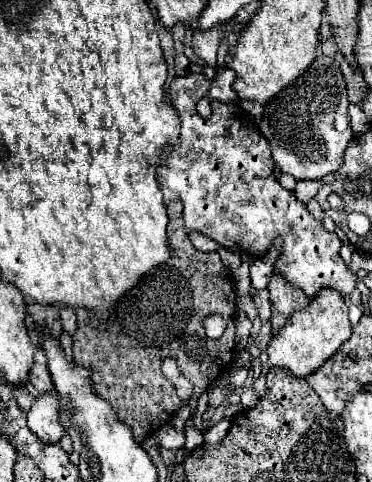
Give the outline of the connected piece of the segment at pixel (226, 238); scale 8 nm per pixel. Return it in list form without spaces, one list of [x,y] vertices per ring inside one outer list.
[[[190,73],[184,77],[174,77],[168,91],[168,99],[180,117],[180,135],[176,143],[170,145],[168,157],[156,167],[156,181],[162,187],[178,191],[184,203],[184,229],[198,231],[210,237],[212,241],[216,241],[218,245],[248,257],[264,257],[268,249],[272,247],[274,237],[280,235],[286,245],[282,255],[276,261],[276,269],[294,287],[302,289],[308,297],[314,297],[322,287],[332,287],[348,295],[354,289],[356,277],[350,273],[350,269],[338,255],[342,247],[340,237],[336,233],[326,233],[326,229],[322,227],[322,221],[312,219],[304,203],[300,203],[292,191],[286,191],[278,183],[272,169],[272,161],[270,161],[270,147],[266,145],[266,139],[260,135],[254,119],[240,105],[220,103],[220,101],[210,101],[212,115],[208,119],[198,115],[196,103],[208,95],[210,85],[212,81],[206,79],[202,73]]]

